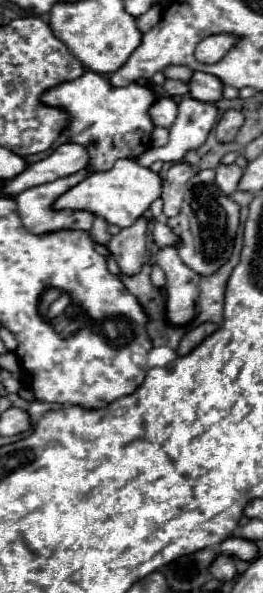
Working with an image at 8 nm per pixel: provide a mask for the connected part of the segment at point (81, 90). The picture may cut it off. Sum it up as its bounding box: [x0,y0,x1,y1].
[41,70,157,172]

